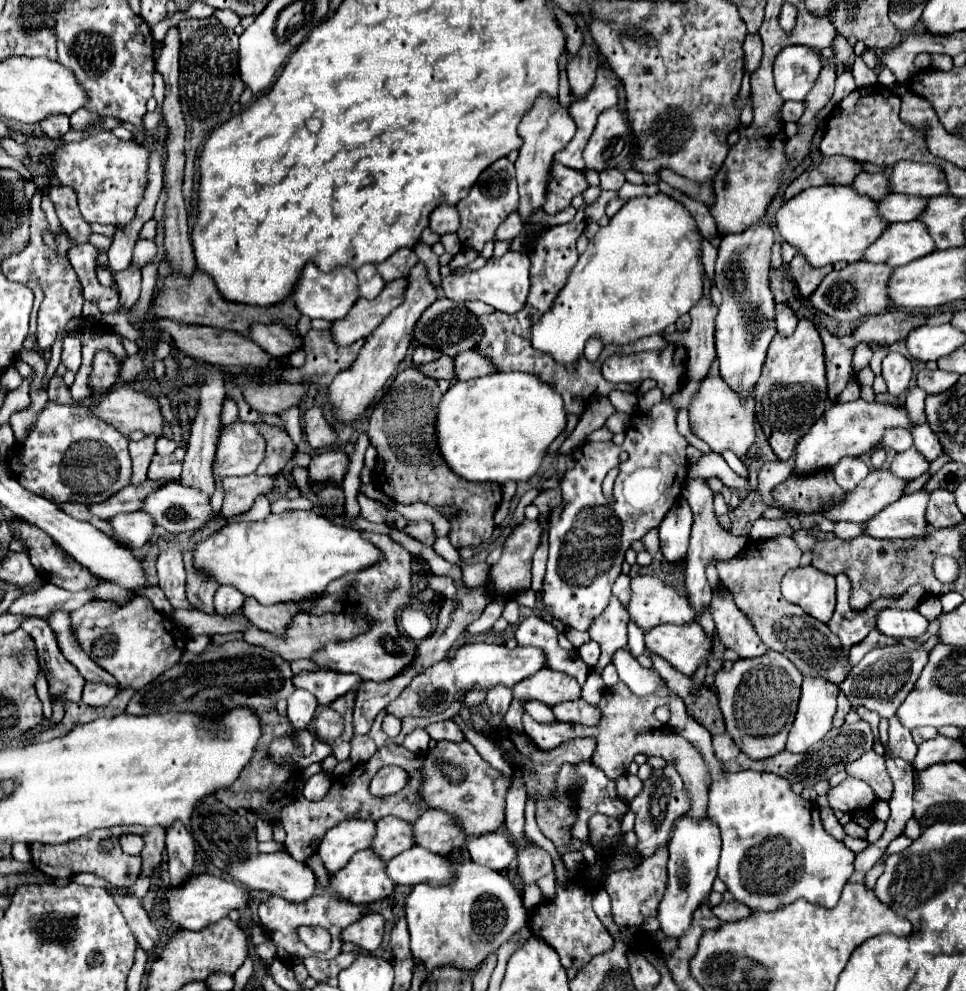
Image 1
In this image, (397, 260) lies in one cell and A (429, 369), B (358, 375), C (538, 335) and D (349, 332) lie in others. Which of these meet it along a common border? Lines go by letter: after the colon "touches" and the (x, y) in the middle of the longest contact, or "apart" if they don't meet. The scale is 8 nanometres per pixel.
A: apart
B: touches (411, 268)
C: apart
D: touches (395, 279)

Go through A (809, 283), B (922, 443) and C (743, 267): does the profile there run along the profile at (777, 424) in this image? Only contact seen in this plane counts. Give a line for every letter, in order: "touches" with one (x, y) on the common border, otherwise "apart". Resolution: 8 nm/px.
A: apart
B: apart
C: touches (765, 359)

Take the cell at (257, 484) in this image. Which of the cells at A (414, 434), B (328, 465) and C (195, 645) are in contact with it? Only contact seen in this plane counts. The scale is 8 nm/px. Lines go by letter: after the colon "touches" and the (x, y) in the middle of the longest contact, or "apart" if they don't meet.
A: apart
B: apart
C: apart

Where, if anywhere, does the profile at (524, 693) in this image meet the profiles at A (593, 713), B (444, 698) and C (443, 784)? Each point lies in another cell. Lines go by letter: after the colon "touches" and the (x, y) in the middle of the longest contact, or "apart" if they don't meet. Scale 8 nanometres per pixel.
A: touches (566, 701)
B: touches (527, 677)
C: apart

